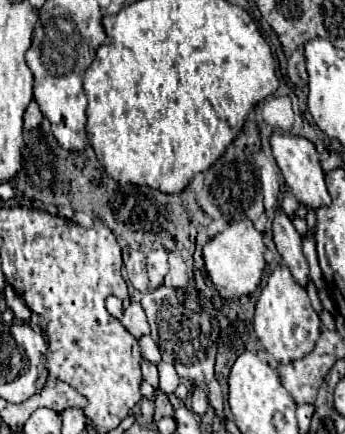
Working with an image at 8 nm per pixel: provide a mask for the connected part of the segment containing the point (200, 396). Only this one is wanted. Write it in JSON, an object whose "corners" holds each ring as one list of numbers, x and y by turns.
{"corners":[[193,388,193,394,191,394,191,408,195,414,203,416,209,408,209,402,207,402,207,392,203,388]]}

